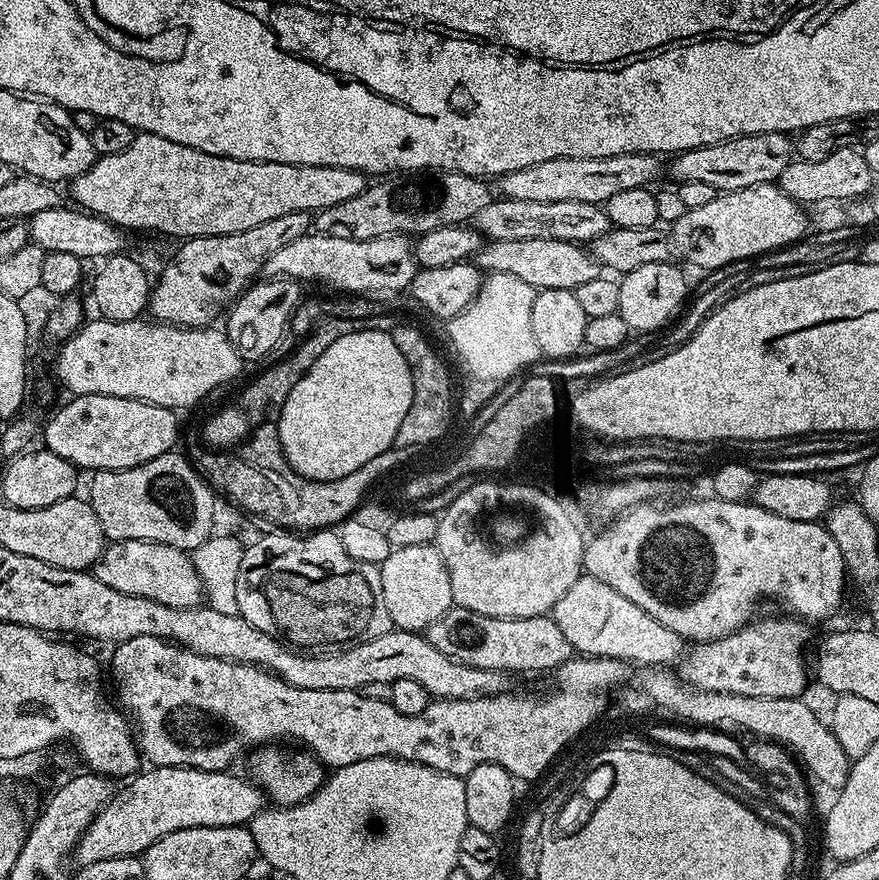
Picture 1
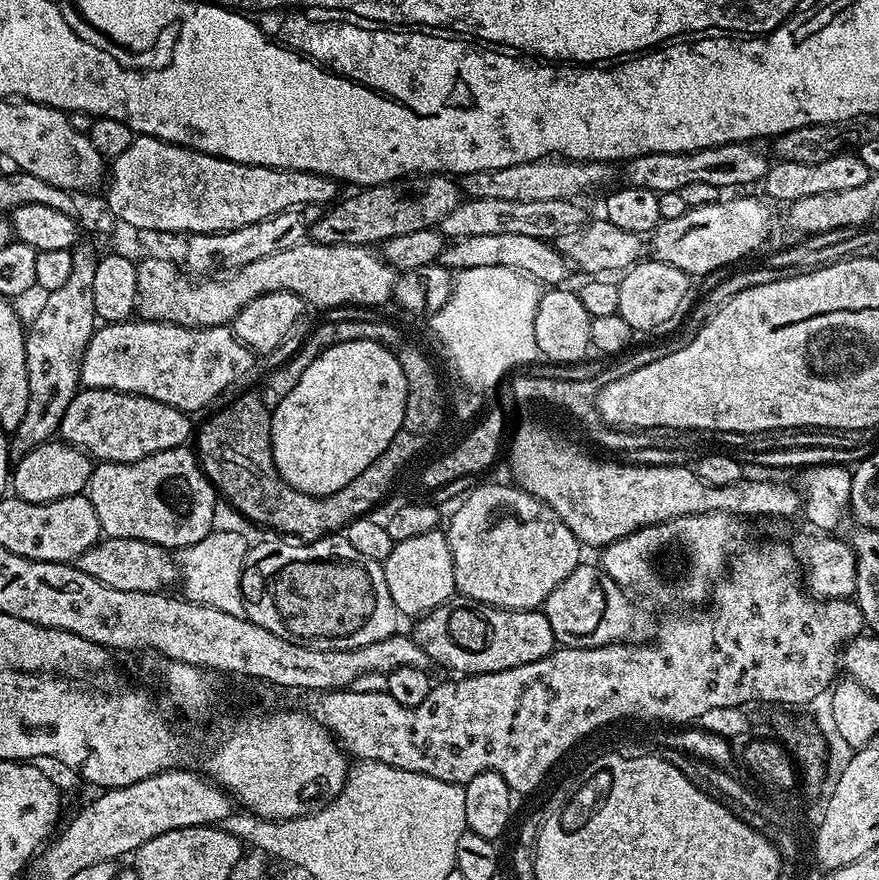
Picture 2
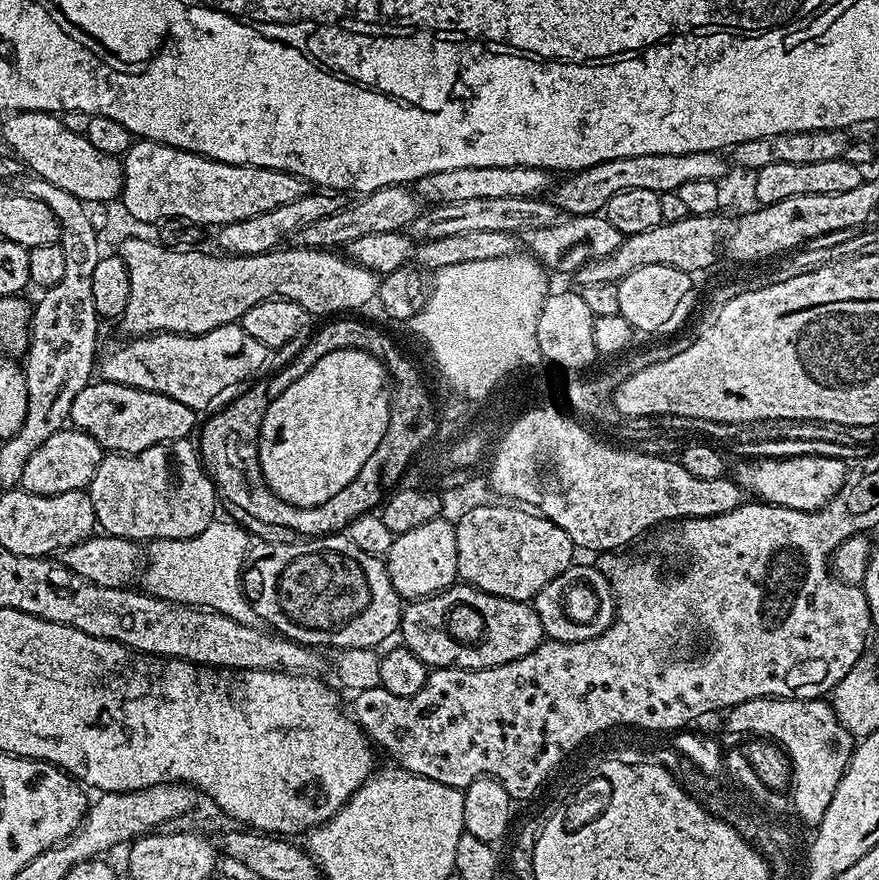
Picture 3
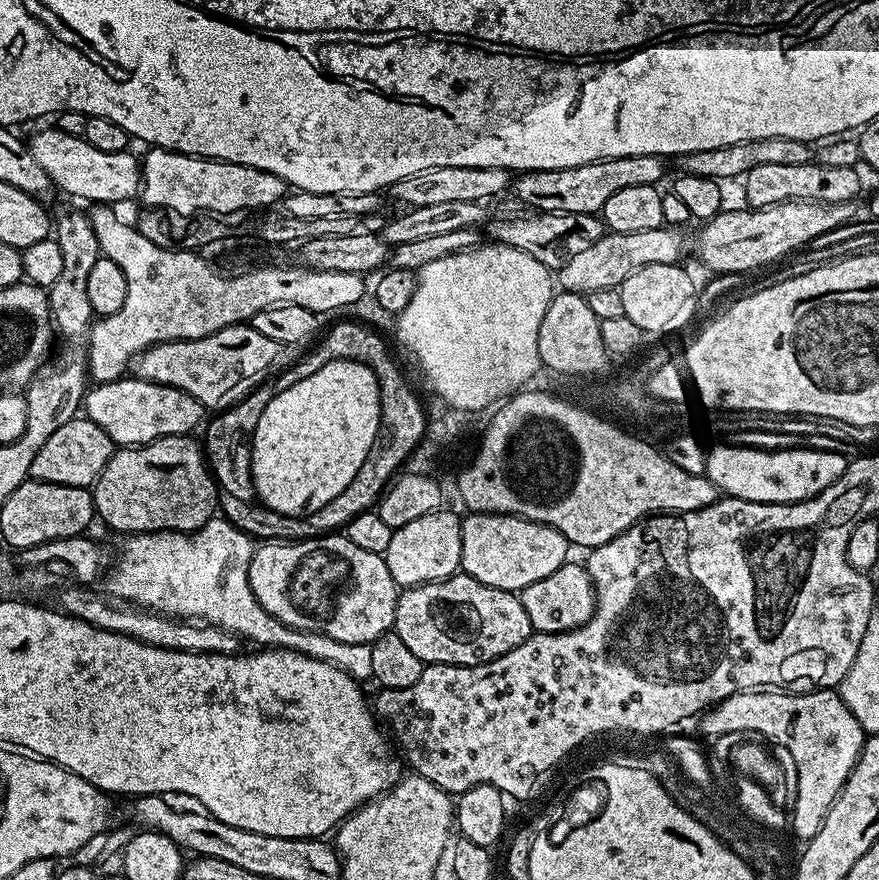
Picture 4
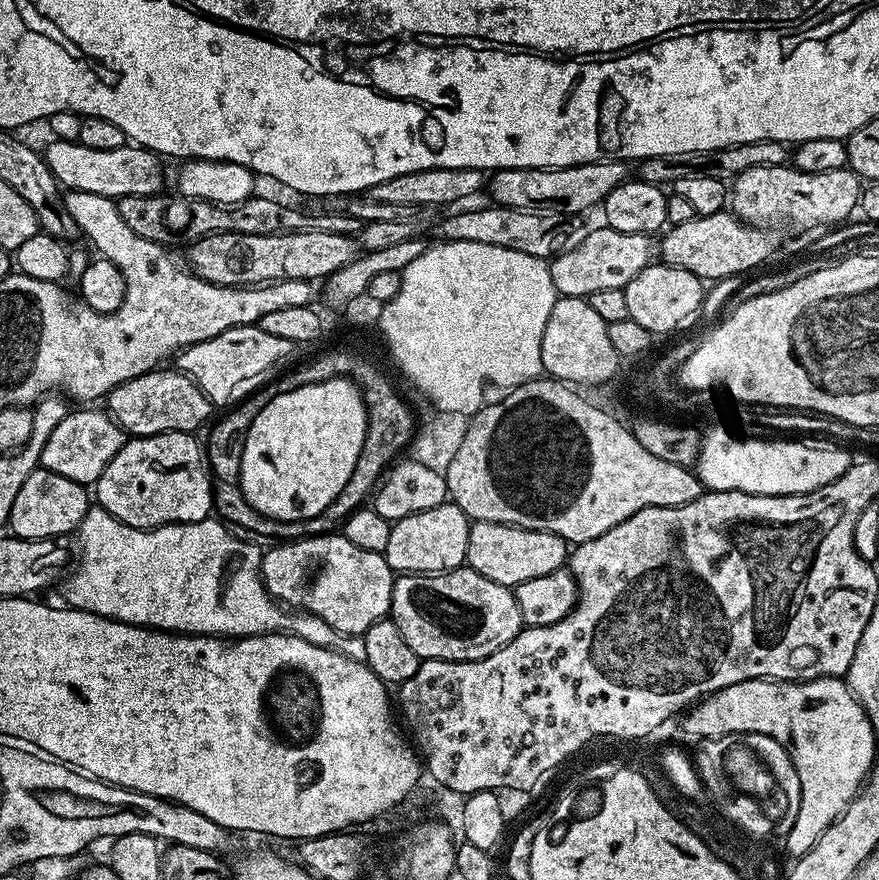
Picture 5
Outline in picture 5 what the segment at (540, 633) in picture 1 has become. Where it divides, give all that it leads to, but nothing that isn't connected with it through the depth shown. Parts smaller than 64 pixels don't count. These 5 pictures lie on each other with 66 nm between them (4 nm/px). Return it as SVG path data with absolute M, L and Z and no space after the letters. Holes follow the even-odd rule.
M467 566L451 568L448 572L397 575L392 582L392 611L390 619L398 626L398 630L402 630L402 638L406 638L407 644L410 645L410 650L414 650L414 654L418 654L421 660L481 660L498 650L502 650L502 646L514 642L514 638L519 634L520 629L525 627L522 610L518 610L515 591L506 587L505 584L490 582L490 578L478 574L478 570Z

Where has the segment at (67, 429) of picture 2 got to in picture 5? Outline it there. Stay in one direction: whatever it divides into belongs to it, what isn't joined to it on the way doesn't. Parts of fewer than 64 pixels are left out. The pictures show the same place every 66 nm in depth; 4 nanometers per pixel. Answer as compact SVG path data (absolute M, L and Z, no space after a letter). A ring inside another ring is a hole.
M153 370L141 376L135 376L126 382L122 382L116 389L108 393L106 411L129 437L153 436L163 432L191 432L195 434L209 423L208 415L214 412L214 405L208 401L206 394L202 394L200 387L184 372L179 370L164 371Z

